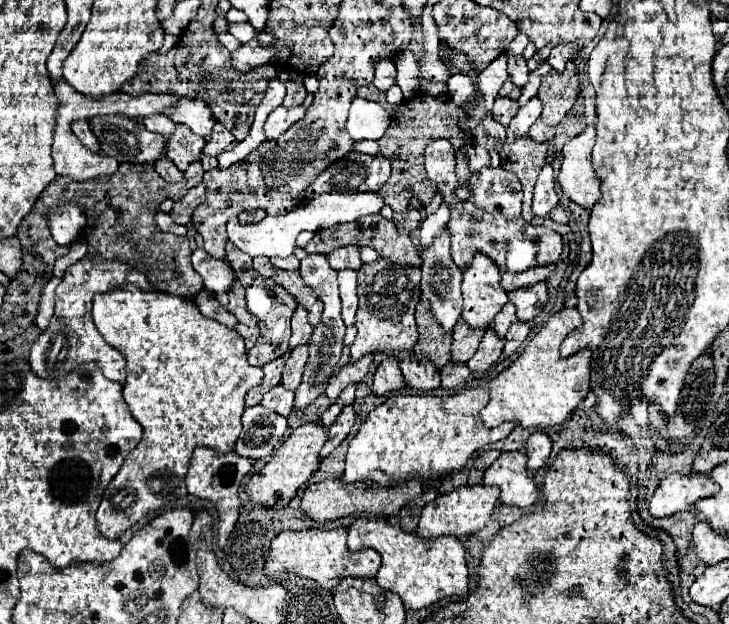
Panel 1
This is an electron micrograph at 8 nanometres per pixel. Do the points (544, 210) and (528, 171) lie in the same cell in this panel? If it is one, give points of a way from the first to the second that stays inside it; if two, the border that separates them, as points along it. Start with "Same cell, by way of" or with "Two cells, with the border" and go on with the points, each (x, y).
Two cells, with the border (535, 216), (532, 210), (533, 189), (536, 185), (540, 170), (542, 170), (542, 168), (547, 163)

